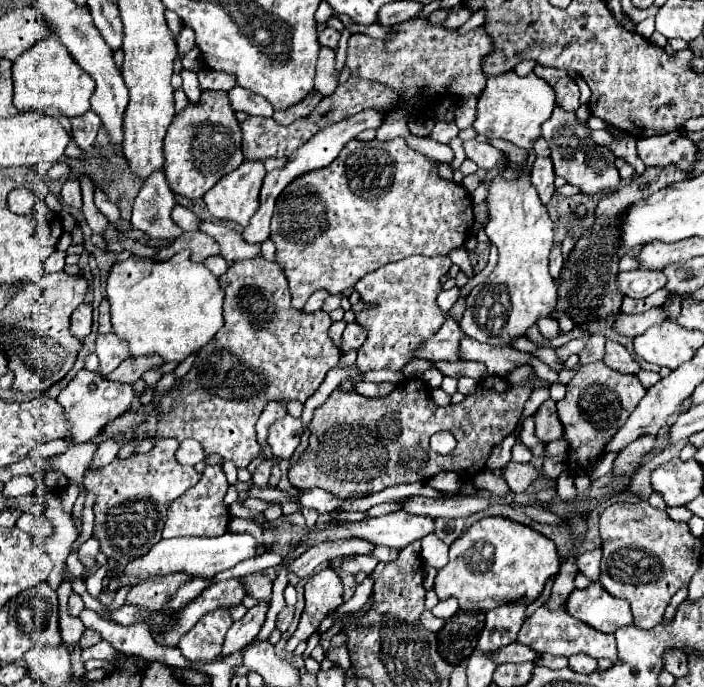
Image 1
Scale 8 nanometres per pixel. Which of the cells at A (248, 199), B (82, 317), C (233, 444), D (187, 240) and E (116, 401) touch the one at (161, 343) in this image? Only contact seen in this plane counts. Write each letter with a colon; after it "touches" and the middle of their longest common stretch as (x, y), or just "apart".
A: apart
B: apart
C: touches (222, 315)
D: touches (177, 253)
E: apart

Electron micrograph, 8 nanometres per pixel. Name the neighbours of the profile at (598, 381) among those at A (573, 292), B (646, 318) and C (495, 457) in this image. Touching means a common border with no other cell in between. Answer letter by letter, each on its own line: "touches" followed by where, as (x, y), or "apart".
A: apart
B: apart
C: apart

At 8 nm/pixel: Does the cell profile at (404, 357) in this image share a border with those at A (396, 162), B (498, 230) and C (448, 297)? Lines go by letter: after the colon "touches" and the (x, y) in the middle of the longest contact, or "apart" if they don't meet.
A: touches (397, 261)
B: touches (464, 310)
C: touches (441, 307)

